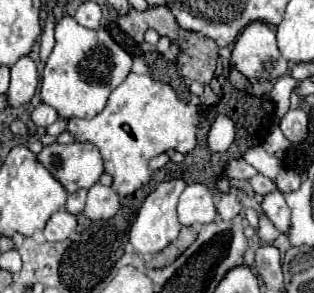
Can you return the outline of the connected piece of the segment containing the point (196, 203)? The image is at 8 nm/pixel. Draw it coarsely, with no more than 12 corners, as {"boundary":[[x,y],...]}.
{"boundary":[[204,184],[180,194],[178,220],[184,226],[210,224],[218,216]]}

